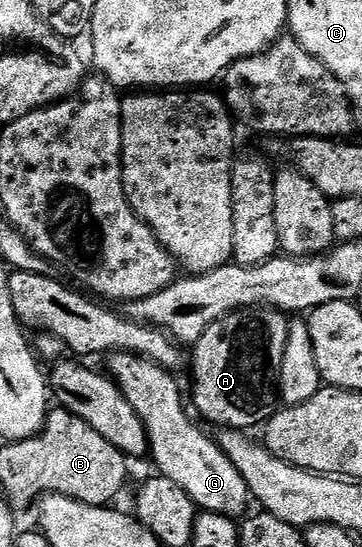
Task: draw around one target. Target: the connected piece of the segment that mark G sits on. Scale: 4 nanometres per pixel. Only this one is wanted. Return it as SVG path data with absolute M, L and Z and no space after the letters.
M113 352L113 353L110 353L109 360L111 360L111 372L112 372L112 373L110 372L110 375L113 377L115 383L119 385L119 388L121 389L121 391L125 394L125 398L133 406L133 410L137 410L137 414L141 417L141 419L143 419L143 425L145 426L145 430L147 431L147 442L149 445L149 456L150 456L150 459L152 459L152 458L155 459L155 464L157 467L159 467L159 468L156 468L158 475L164 476L165 478L169 478L169 482L177 482L177 486L181 486L181 490L185 490L185 494L189 494L189 498L193 498L193 502L195 503L195 507L202 510L202 511L212 512L213 514L225 514L226 516L233 516L236 518L246 517L248 515L248 512L249 512L249 509L247 509L247 507L249 507L250 504L253 504L253 497L252 497L251 491L249 490L249 486L245 482L245 478L241 478L241 470L237 470L237 466L233 466L233 462L231 461L231 459L229 457L227 457L227 455L225 455L225 453L223 453L222 450L219 449L219 445L215 443L214 439L212 439L212 437L210 435L206 436L206 434L203 433L202 430L199 429L198 426L195 425L193 421L191 421L192 413L189 411L189 408L188 408L189 413L187 413L187 408L185 405L183 405L183 396L181 393L179 393L179 384L177 381L175 381L176 377L174 375L172 375L172 373L168 372L167 369L161 367L160 364L155 364L152 360L147 360L143 356L138 356L137 354L133 354L132 352Z

